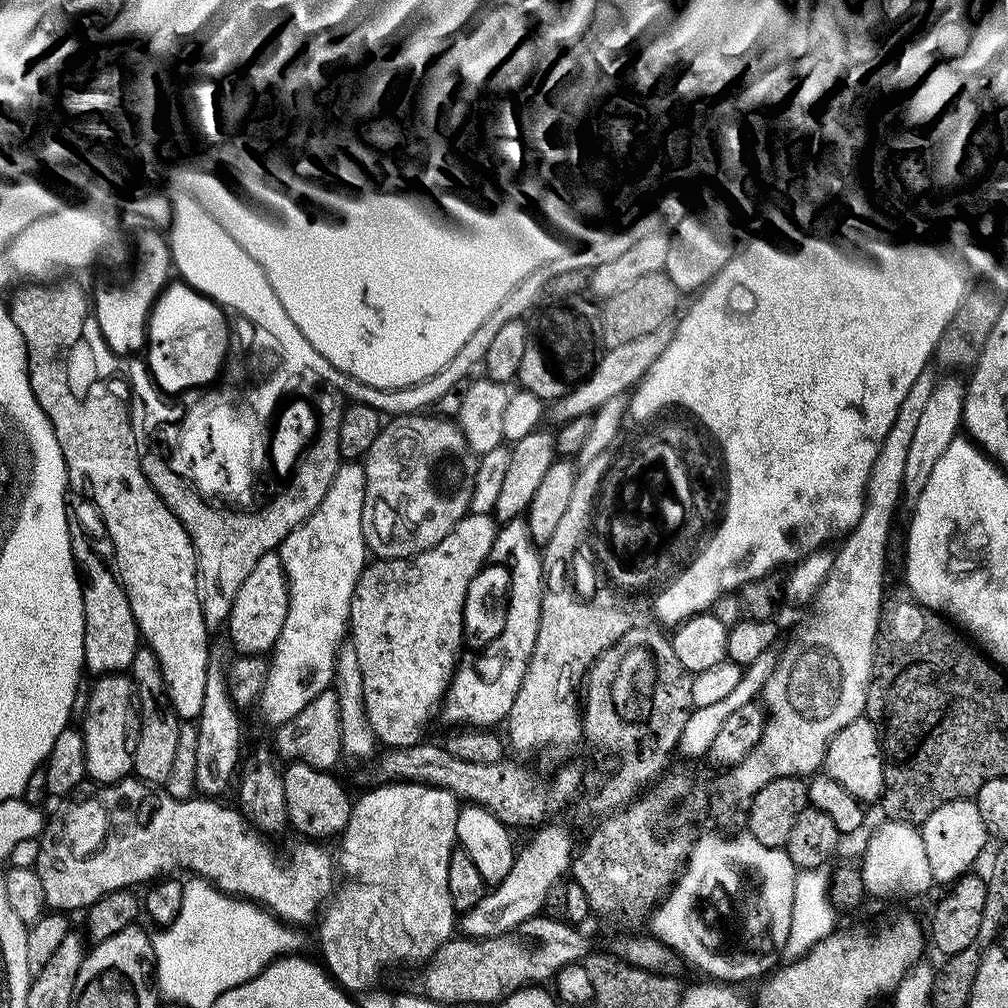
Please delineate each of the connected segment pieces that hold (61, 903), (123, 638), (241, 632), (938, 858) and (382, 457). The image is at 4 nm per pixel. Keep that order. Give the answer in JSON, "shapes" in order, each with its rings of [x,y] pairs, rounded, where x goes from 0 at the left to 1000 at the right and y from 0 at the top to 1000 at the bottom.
{"shapes":[[[[124,772],[116,778],[105,778],[94,784],[96,786],[89,787],[84,794],[64,793],[61,797],[63,799],[45,816],[39,830],[40,846],[36,849],[34,860],[42,875],[44,895],[49,902],[64,907],[71,907],[74,901],[85,903],[105,887],[130,882],[130,877],[139,877],[142,873],[154,874],[161,867],[158,865],[175,856],[188,861],[195,870],[213,875],[219,884],[247,891],[294,919],[308,916],[310,908],[312,913],[315,902],[330,884],[331,853],[317,842],[320,840],[316,836],[298,835],[302,837],[296,838],[290,845],[290,851],[278,858],[260,837],[261,830],[254,822],[243,814],[233,801],[225,802],[218,798],[222,796],[217,793],[174,794],[167,785],[134,772]]],[[[95,547],[77,564],[77,575],[83,578],[83,655],[88,665],[94,669],[119,669],[130,664],[137,642],[135,614],[114,566],[102,560],[100,549]]],[[[271,546],[256,554],[252,565],[248,565],[232,593],[224,628],[235,643],[233,646],[240,651],[262,651],[269,648],[276,629],[280,629],[280,617],[284,617],[285,604],[286,574],[282,572],[277,547]]],[[[967,793],[947,794],[931,800],[913,819],[919,850],[923,856],[926,874],[943,878],[961,864],[960,861],[972,849],[972,844],[982,836],[974,808],[970,808]]],[[[397,411],[380,422],[377,430],[371,435],[371,438],[367,442],[365,451],[360,453],[359,459],[362,466],[362,484],[361,484],[361,500],[358,502],[359,514],[359,530],[361,538],[366,549],[370,548],[370,553],[378,556],[403,556],[414,552],[417,548],[422,548],[431,543],[435,538],[438,538],[438,534],[442,534],[442,530],[446,530],[446,526],[450,521],[458,515],[465,507],[468,496],[468,480],[460,473],[460,464],[456,461],[456,447],[462,444],[462,438],[459,430],[447,416],[438,415],[433,411]]]]}

